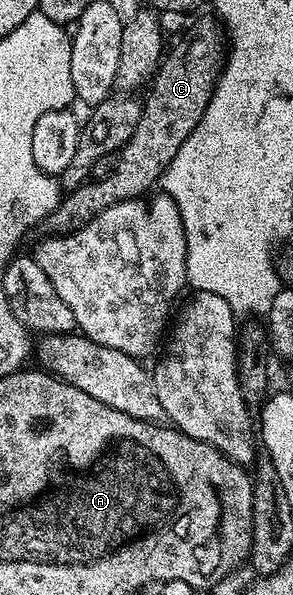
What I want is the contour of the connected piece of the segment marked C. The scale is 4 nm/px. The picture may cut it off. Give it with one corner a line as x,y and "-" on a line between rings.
210,21
196,22
190,34
171,53
169,50
163,56
158,72
149,82
150,94
142,101
140,123
136,123
132,139
128,139
126,146
120,150
120,156
109,174
87,180
61,198
56,209
44,220
51,234
75,233
108,207
149,194
153,185
155,188
172,159
176,159
176,151
180,151
200,123
214,94
214,86
224,64
224,37
219,26
215,25

